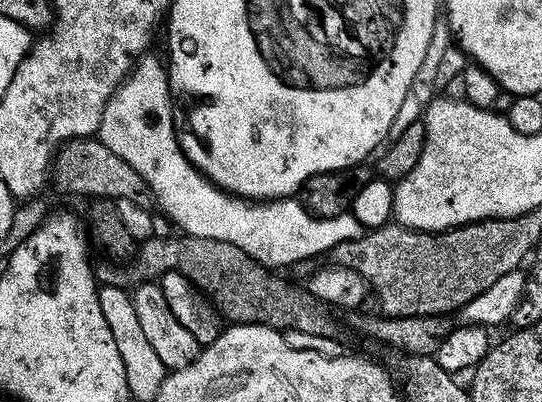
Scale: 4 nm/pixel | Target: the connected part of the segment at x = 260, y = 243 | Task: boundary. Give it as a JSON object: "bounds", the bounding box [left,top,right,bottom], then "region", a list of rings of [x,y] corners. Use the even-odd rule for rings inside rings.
{"bounds":[97,54,363,268],"region":[[[144,54],[135,61],[130,76],[107,103],[97,136],[141,174],[151,188],[154,203],[179,227],[176,229],[191,237],[229,242],[273,268],[316,259],[341,242],[362,235],[363,227],[352,214],[321,219],[310,216],[295,198],[252,202],[211,183],[191,164],[179,144],[167,68],[164,61],[162,64],[151,55]]]}

